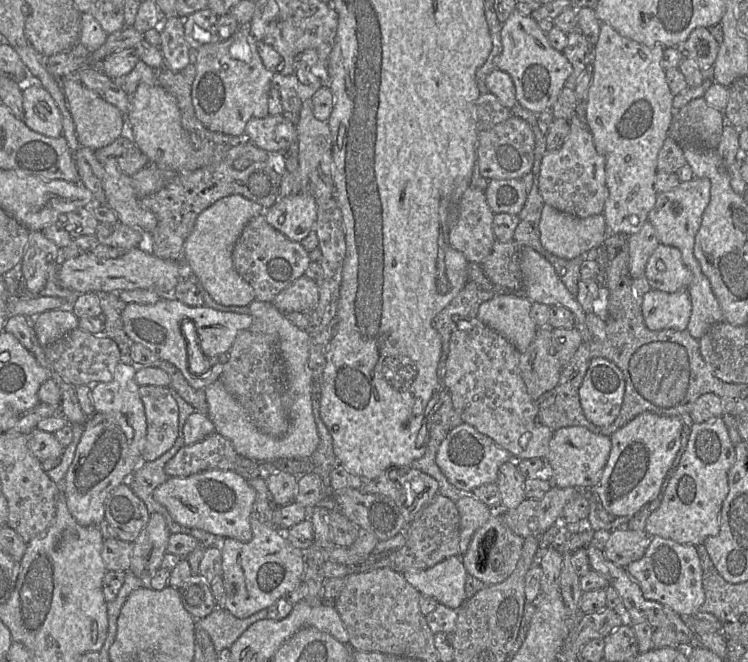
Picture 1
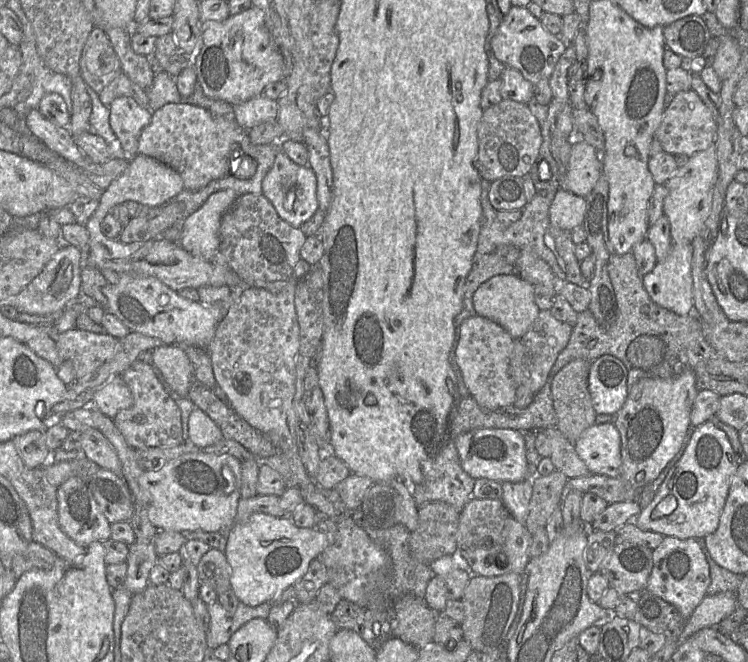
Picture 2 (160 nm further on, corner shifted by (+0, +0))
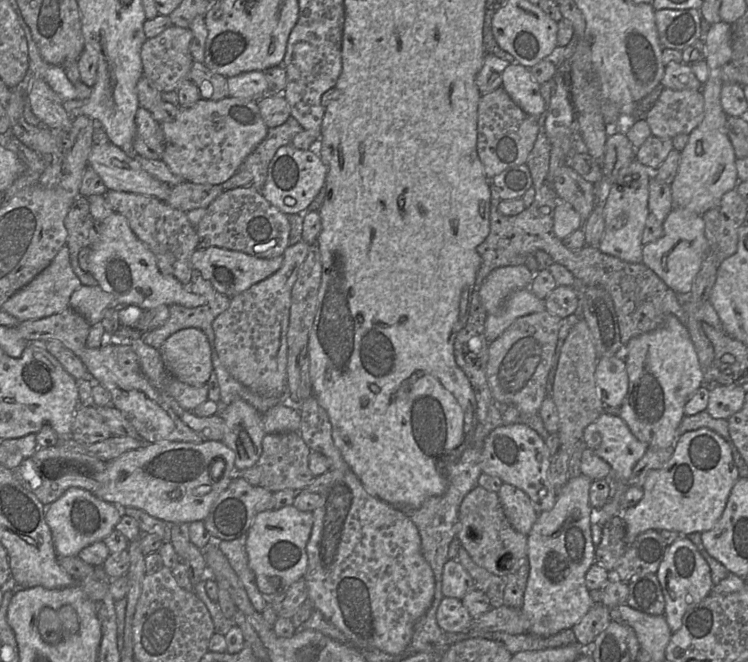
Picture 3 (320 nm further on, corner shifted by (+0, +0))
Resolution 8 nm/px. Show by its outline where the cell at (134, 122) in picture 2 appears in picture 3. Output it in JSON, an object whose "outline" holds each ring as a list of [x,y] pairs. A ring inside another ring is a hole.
{"outline":[[[141,106],[135,121],[137,129],[131,147],[134,154],[149,159],[162,159],[165,140],[161,123],[153,118],[149,110]]]}

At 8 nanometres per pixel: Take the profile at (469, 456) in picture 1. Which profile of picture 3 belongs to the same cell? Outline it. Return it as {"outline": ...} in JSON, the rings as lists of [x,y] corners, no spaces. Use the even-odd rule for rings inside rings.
{"outline":[[[515,423],[498,427],[486,437],[480,467],[482,473],[522,490],[540,514],[554,507],[558,493],[549,479],[551,458],[545,440],[535,430],[524,423]]]}

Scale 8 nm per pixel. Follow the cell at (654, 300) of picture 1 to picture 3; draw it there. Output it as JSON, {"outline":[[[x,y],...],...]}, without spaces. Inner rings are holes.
{"outline":[[[673,208],[663,222],[662,236],[655,242],[643,246],[642,263],[676,294],[686,294],[692,290],[708,249],[703,217],[685,209]]]}

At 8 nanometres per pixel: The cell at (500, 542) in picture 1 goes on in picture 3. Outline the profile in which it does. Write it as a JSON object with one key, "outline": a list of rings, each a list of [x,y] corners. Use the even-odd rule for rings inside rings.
{"outline":[[[480,486],[471,490],[460,504],[456,538],[478,566],[502,580],[514,574],[527,558],[528,536],[517,532],[511,526],[498,493]]]}

